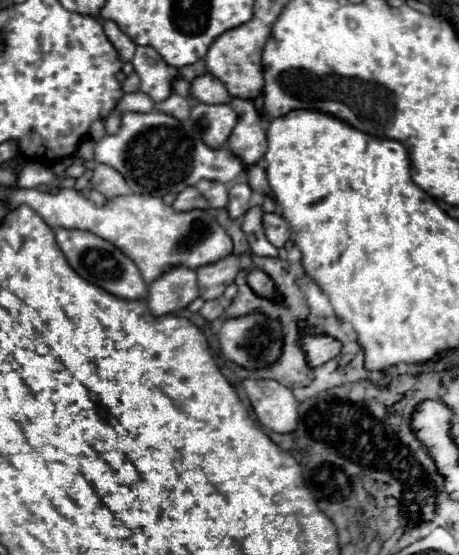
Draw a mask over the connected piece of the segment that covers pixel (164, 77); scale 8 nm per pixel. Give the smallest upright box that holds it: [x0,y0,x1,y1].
[133,47,181,103]

